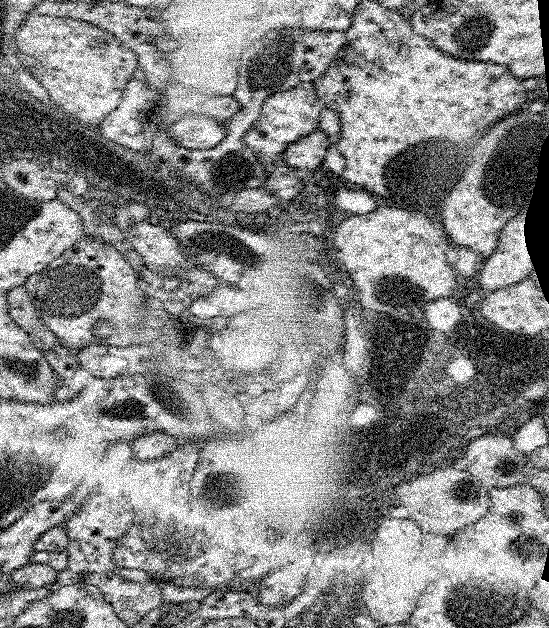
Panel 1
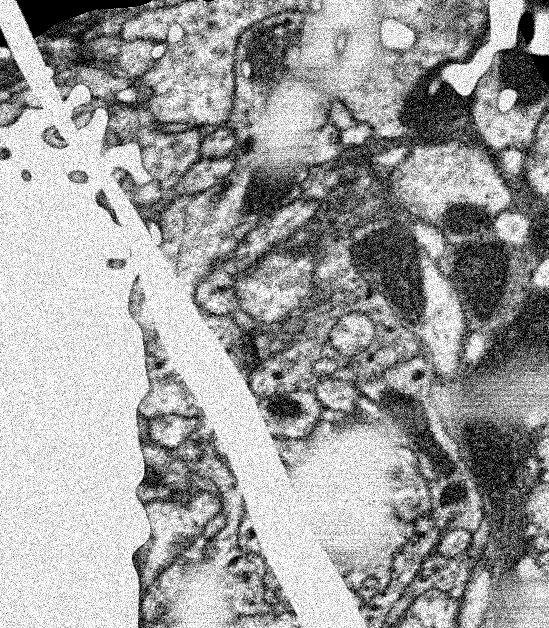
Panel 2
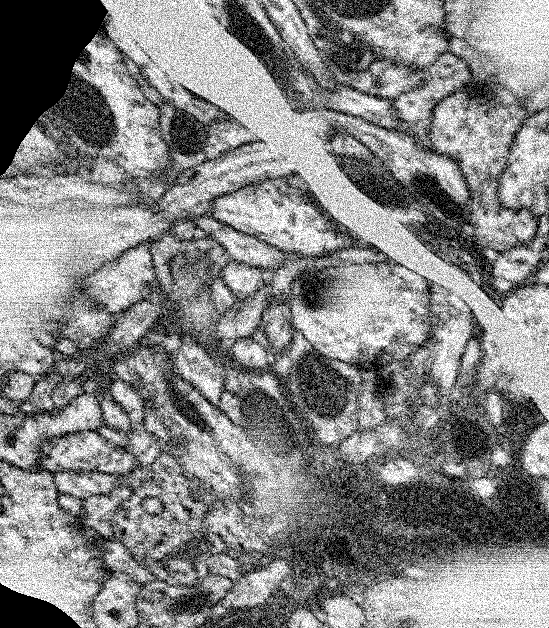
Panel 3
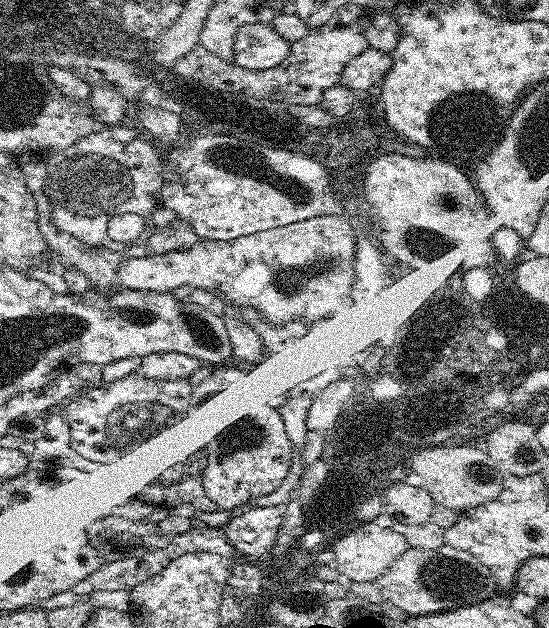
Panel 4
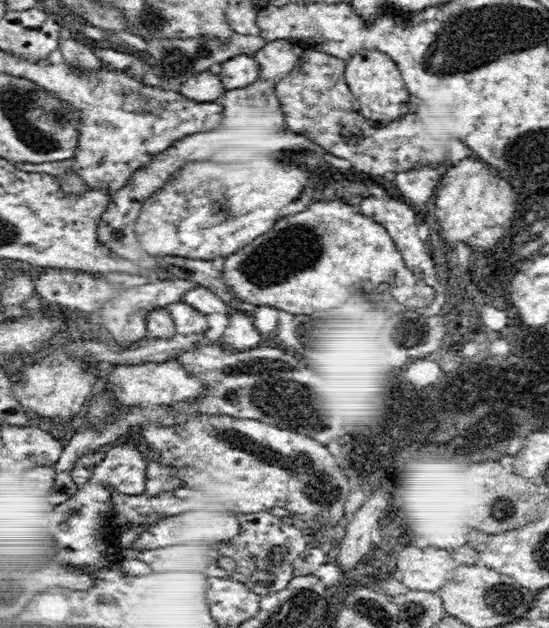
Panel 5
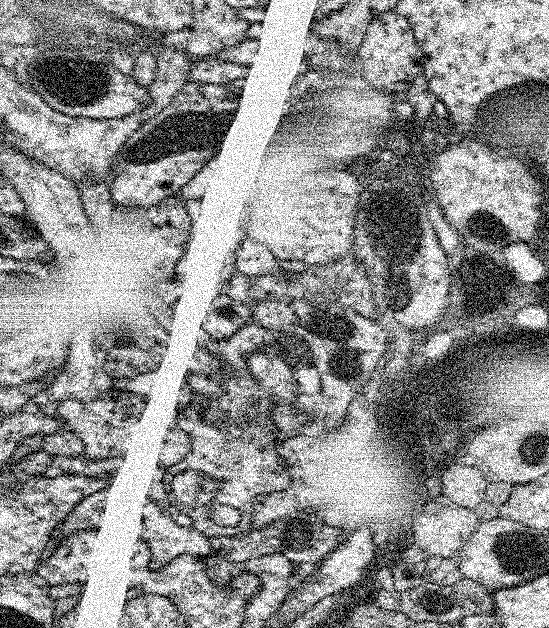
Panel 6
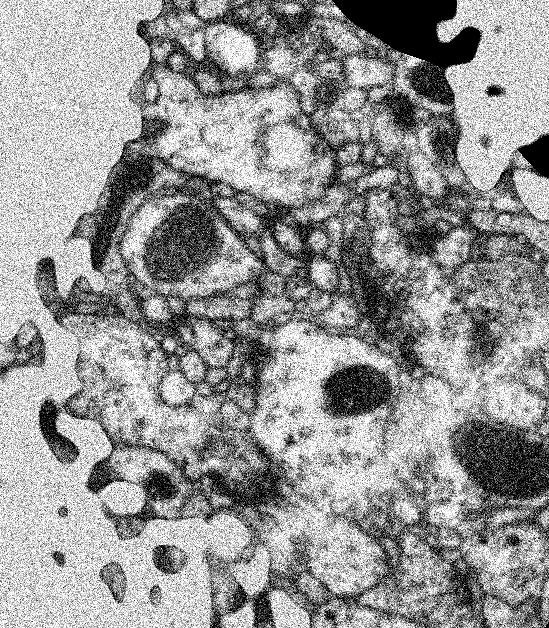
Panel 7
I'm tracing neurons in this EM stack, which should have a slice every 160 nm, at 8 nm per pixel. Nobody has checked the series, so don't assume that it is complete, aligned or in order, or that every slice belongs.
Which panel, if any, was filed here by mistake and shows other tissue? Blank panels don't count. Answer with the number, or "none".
7

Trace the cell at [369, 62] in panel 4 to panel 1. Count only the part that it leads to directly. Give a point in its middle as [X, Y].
[306, 154]

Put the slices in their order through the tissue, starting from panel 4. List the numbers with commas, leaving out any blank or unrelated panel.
4, 1, 2, 6, 3, 5

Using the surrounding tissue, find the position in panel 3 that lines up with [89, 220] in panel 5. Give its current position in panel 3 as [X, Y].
[186, 168]

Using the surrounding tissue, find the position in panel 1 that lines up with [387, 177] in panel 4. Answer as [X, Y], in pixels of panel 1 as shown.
[357, 243]

